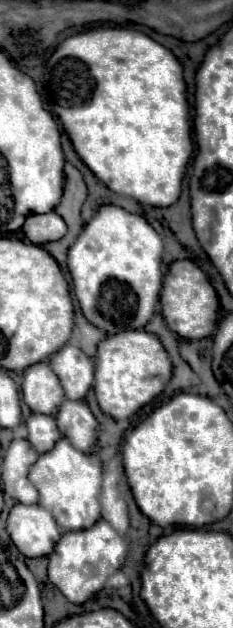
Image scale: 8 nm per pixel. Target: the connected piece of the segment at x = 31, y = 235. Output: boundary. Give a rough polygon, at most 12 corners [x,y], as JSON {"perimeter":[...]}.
{"perimeter":[[55,212],[31,214],[25,236],[41,246],[63,238],[67,224]]}

